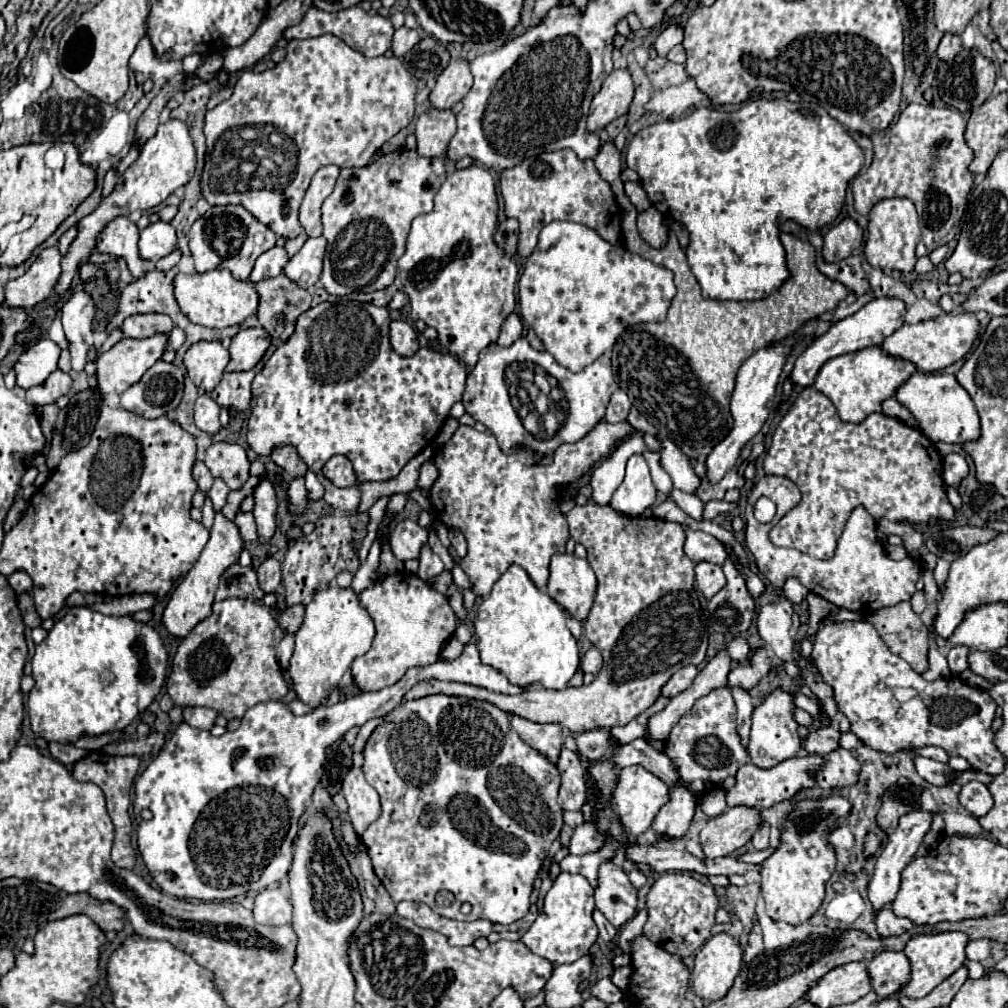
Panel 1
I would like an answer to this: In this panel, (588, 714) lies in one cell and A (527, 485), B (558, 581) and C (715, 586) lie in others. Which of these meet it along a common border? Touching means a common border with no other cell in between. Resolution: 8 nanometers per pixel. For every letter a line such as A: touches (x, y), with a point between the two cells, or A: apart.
A: touches (567, 525)
B: touches (595, 590)
C: touches (694, 579)

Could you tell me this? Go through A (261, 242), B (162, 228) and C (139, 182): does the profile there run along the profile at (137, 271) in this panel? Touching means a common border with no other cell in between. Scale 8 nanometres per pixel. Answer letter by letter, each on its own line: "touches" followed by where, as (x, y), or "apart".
A: apart
B: touches (137, 246)
C: touches (104, 227)

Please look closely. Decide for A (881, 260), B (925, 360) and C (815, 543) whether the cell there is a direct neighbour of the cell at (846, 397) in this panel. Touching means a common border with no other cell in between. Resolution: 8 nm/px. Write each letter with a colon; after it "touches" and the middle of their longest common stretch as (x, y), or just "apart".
A: apart
B: touches (898, 358)
C: touches (838, 413)

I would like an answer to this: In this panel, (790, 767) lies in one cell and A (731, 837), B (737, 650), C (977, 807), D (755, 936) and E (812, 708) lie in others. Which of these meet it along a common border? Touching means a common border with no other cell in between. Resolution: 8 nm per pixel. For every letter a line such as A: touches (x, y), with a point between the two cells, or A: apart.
A: touches (745, 804)
B: apart
C: apart
D: apart
E: apart

